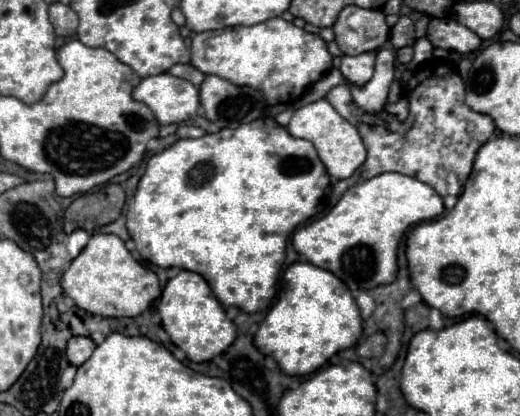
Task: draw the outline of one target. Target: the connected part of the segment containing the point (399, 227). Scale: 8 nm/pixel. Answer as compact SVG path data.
M382 173L364 183L350 187L328 215L300 227L292 237L292 245L296 253L306 257L306 261L310 261L312 265L332 271L338 279L342 279L350 287L350 291L356 289L368 291L378 285L392 283L396 279L396 271L398 271L396 249L404 233L412 225L420 221L430 221L442 213L444 213L442 197L430 185L402 173Z

